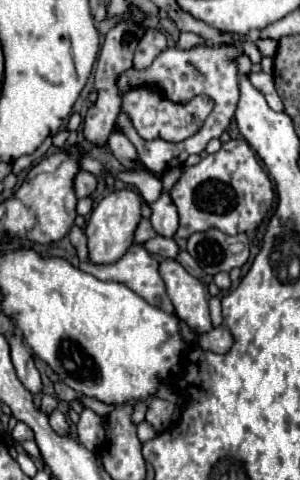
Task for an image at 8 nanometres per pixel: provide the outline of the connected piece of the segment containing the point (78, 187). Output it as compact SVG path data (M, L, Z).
M77 172L75 180L73 180L73 188L75 188L75 196L77 198L83 198L83 196L89 196L97 186L97 178L89 172Z

